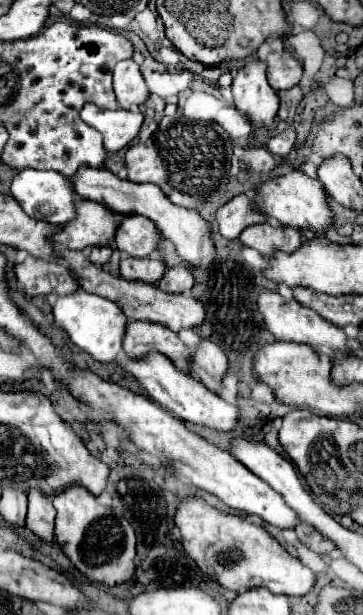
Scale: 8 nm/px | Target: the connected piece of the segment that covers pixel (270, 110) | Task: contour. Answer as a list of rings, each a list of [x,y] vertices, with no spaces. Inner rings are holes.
[[[250,61],[240,67],[232,81],[232,93],[236,107],[244,111],[256,127],[270,129],[278,111],[278,95],[268,85],[266,69],[264,61]]]

